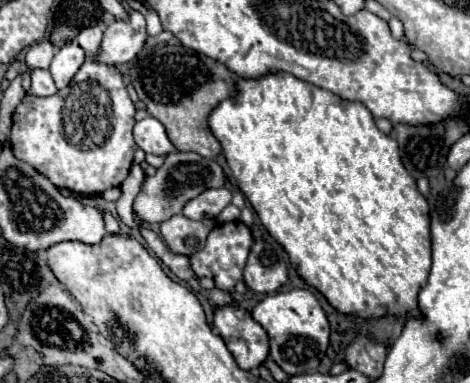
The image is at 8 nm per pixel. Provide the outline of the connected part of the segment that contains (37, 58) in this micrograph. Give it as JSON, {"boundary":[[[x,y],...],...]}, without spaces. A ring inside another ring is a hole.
{"boundary":[[[48,40],[30,46],[30,50],[26,52],[26,64],[30,68],[48,68],[52,58],[54,58],[54,46]]]}

